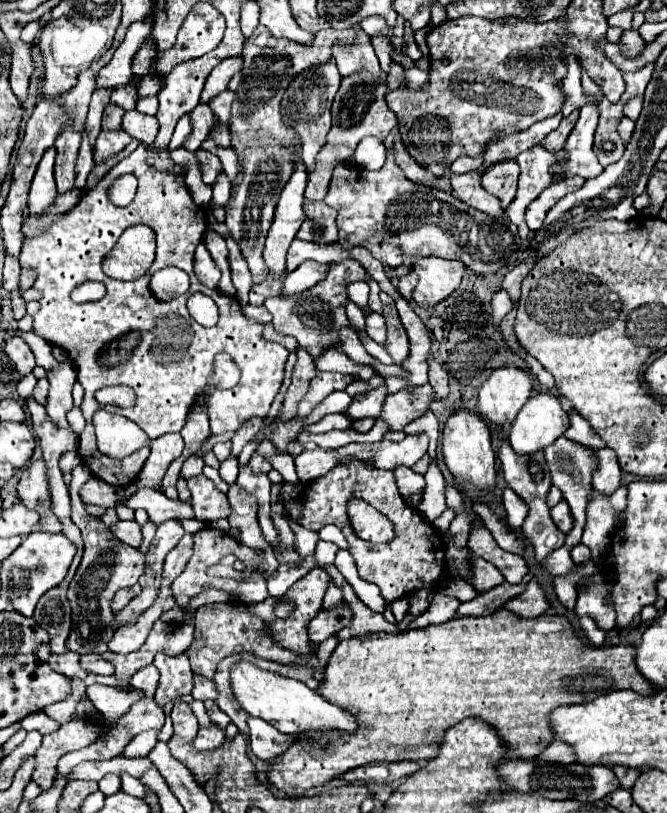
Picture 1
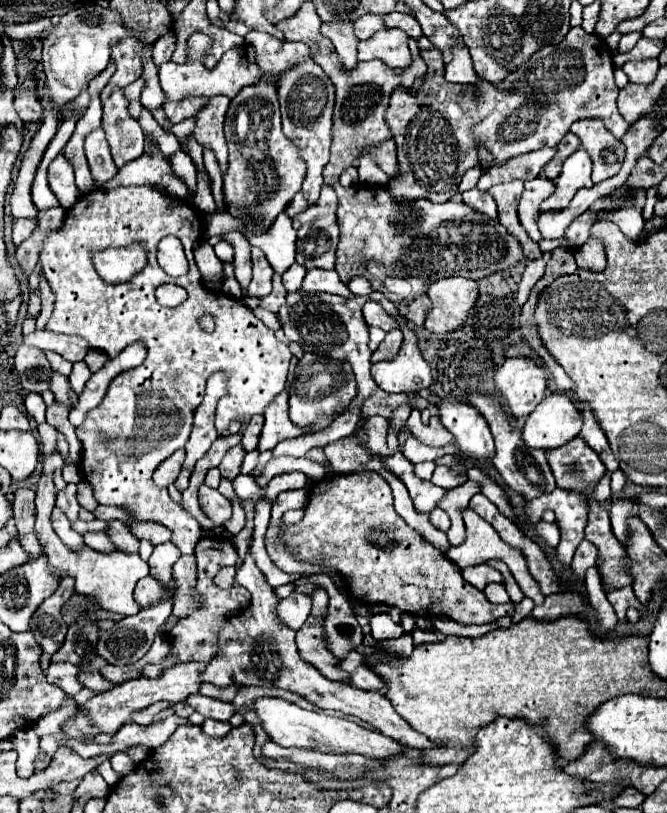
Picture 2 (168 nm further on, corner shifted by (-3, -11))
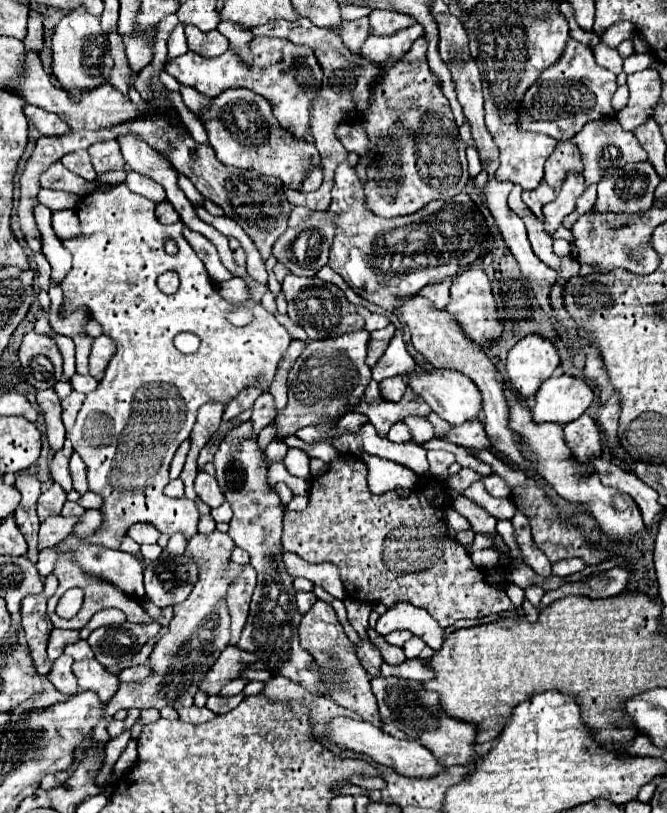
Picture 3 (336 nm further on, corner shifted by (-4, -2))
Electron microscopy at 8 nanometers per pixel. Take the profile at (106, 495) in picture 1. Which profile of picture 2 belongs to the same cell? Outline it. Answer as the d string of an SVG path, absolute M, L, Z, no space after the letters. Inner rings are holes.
M85 481L77 483L77 501L79 501L79 505L81 505L81 507L85 507L87 511L93 511L93 509L99 505L99 503L95 501L95 497L93 497L91 485L89 485L89 483L85 483Z

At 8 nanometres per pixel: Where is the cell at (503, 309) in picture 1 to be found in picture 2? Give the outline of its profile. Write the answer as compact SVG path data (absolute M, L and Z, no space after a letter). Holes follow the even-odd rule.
M545 253L541 259L535 259L535 261L529 261L529 263L527 263L525 273L523 273L523 279L521 279L521 283L519 283L519 291L517 291L517 301L519 301L519 305L523 305L523 303L527 301L531 289L533 289L535 283L543 277L549 259L551 259L551 253Z

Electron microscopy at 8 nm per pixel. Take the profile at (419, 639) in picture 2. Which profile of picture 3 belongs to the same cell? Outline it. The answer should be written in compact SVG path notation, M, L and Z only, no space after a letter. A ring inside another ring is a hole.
M412 636L402 648L406 652L406 658L418 658L420 652L426 648L426 642L422 638L418 638L418 636Z

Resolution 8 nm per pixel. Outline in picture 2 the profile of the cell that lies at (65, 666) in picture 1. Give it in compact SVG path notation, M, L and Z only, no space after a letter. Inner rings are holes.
M51 663L47 669L47 681L51 685L61 687L67 695L75 695L81 691L81 683L77 681L79 669L73 663Z

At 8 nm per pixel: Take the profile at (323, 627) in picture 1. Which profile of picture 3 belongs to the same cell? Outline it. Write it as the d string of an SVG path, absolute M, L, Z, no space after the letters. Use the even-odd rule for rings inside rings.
M360 640L358 644L354 644L356 648L356 656L360 660L360 664L368 670L370 676L378 676L380 674L380 664L382 664L382 656L376 650L376 646L370 640Z

